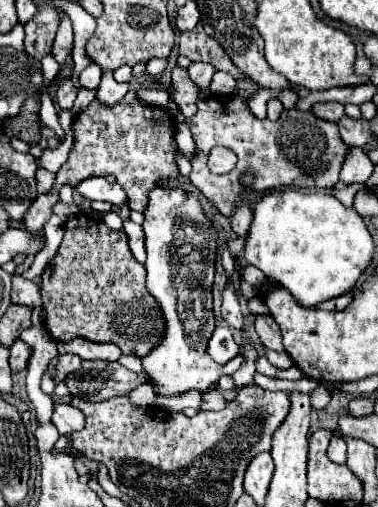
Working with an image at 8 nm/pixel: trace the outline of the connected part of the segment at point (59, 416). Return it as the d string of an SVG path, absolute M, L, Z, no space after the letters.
M56 402L52 422L60 434L72 434L84 428L84 414L66 402Z

